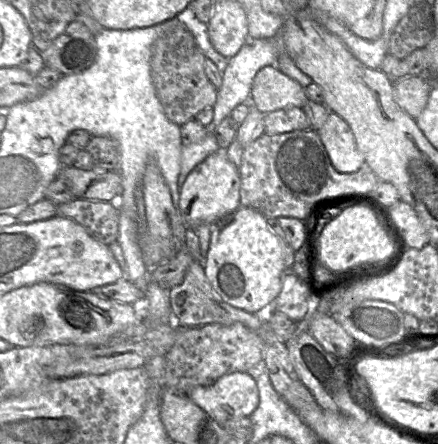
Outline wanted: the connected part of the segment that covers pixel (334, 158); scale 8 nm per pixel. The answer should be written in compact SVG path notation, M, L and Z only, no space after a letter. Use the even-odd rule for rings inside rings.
M331 112L317 131L334 167L342 173L358 171L366 162L356 145L349 124L335 112Z

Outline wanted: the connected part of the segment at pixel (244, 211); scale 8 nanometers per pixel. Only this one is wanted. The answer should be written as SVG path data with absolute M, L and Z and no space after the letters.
M239 206L211 223L211 238L204 271L213 289L229 305L262 314L271 308L282 288L285 266L280 241L258 210Z

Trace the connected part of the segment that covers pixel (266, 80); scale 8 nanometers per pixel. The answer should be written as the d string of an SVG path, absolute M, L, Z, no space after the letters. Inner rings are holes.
M266 66L256 74L248 102L264 114L286 107L303 108L309 98L297 81L276 66Z

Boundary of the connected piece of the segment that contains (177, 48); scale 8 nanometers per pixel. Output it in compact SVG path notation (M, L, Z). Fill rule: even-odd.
M175 18L163 23L163 34L150 49L150 74L156 95L167 118L182 126L207 107L213 107L218 90L208 80L205 71L205 55L200 50L193 34Z

